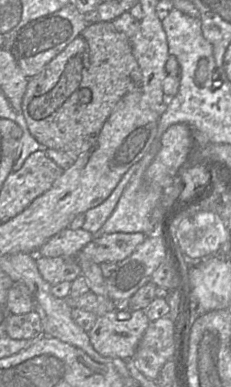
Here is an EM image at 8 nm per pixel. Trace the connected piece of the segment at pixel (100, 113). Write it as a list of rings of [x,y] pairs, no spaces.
[[[112,22],[88,24],[39,74],[29,78],[22,112],[29,132],[45,149],[79,156],[96,144],[104,123],[119,100],[125,94],[139,90],[141,82],[141,70],[126,34],[116,31]]]

